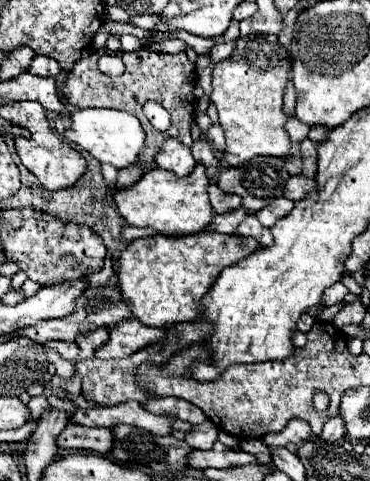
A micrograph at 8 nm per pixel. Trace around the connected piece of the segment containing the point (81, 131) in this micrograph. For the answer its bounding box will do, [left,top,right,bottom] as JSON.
[55,109,145,167]

